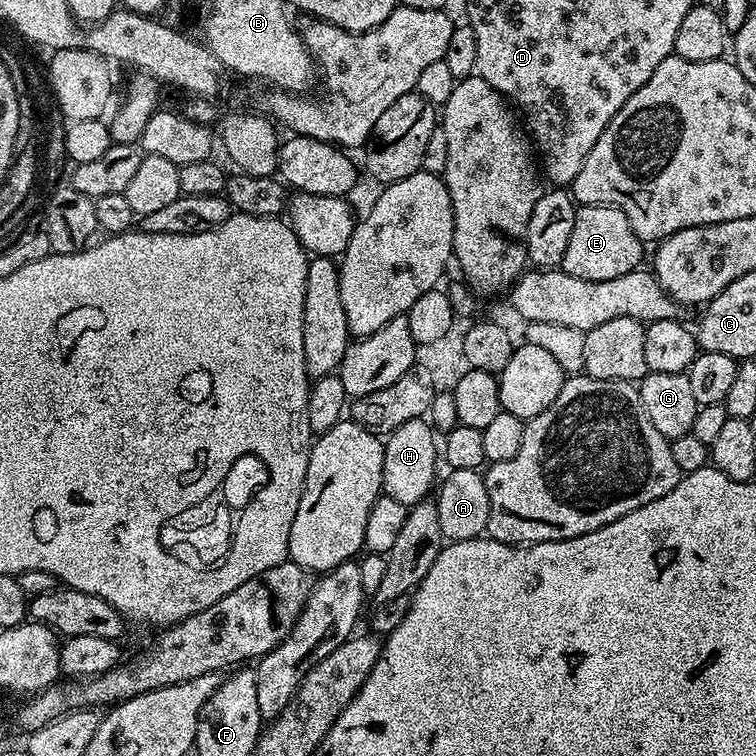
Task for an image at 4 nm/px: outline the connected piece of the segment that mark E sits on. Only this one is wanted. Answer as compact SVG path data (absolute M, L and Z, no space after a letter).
M586 204L577 207L574 230L570 230L562 271L574 274L574 278L586 278L594 282L619 278L621 274L630 274L641 267L644 248L645 241L632 229L622 210L610 204Z

